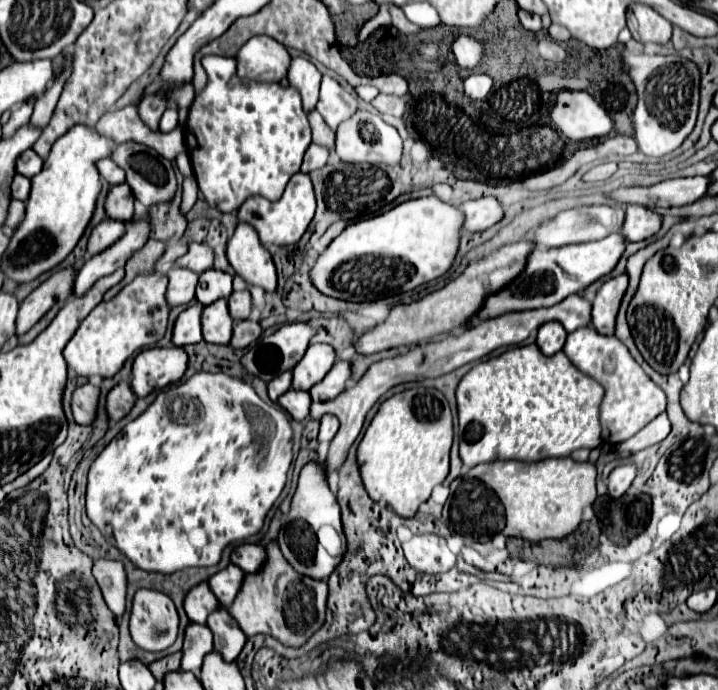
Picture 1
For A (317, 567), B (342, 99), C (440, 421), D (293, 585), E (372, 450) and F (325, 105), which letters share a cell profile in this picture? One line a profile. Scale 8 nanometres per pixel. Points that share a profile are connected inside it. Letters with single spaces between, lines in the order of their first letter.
A
B F
C E
D

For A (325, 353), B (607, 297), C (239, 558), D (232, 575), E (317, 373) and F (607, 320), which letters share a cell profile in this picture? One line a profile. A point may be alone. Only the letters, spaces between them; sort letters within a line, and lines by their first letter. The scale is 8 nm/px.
A E
B F
C
D

